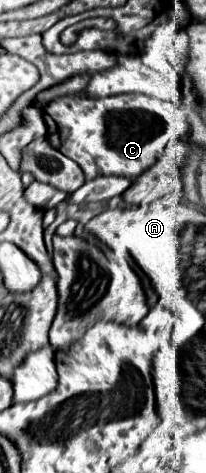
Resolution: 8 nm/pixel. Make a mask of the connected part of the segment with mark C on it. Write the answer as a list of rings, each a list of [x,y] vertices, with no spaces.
[[[80,93],[64,95],[60,99],[54,99],[44,109],[44,121],[46,121],[46,139],[52,147],[56,147],[60,153],[70,157],[80,165],[86,179],[94,179],[98,175],[122,175],[122,177],[138,177],[142,171],[146,171],[156,161],[156,147],[154,139],[162,133],[164,123],[174,121],[176,109],[172,103],[148,97],[148,95],[112,95],[102,99],[82,97]]]

